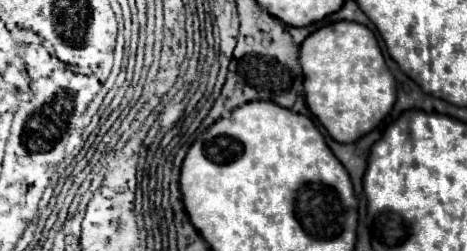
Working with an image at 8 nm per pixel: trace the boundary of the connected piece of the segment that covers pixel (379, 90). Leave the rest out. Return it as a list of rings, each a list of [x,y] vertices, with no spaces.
[[[342,20],[342,22],[334,22],[334,24],[318,28],[302,42],[300,64],[304,72],[306,104],[336,142],[356,142],[358,138],[374,130],[394,106],[394,100],[396,100],[394,78],[390,70],[386,68],[384,56],[378,48],[374,34],[364,24]]]

